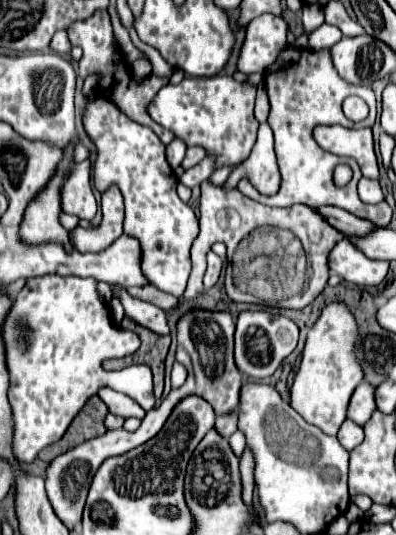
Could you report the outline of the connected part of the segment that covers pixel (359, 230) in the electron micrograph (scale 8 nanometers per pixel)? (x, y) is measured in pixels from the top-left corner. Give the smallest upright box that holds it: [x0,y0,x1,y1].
[317,207,375,235]

